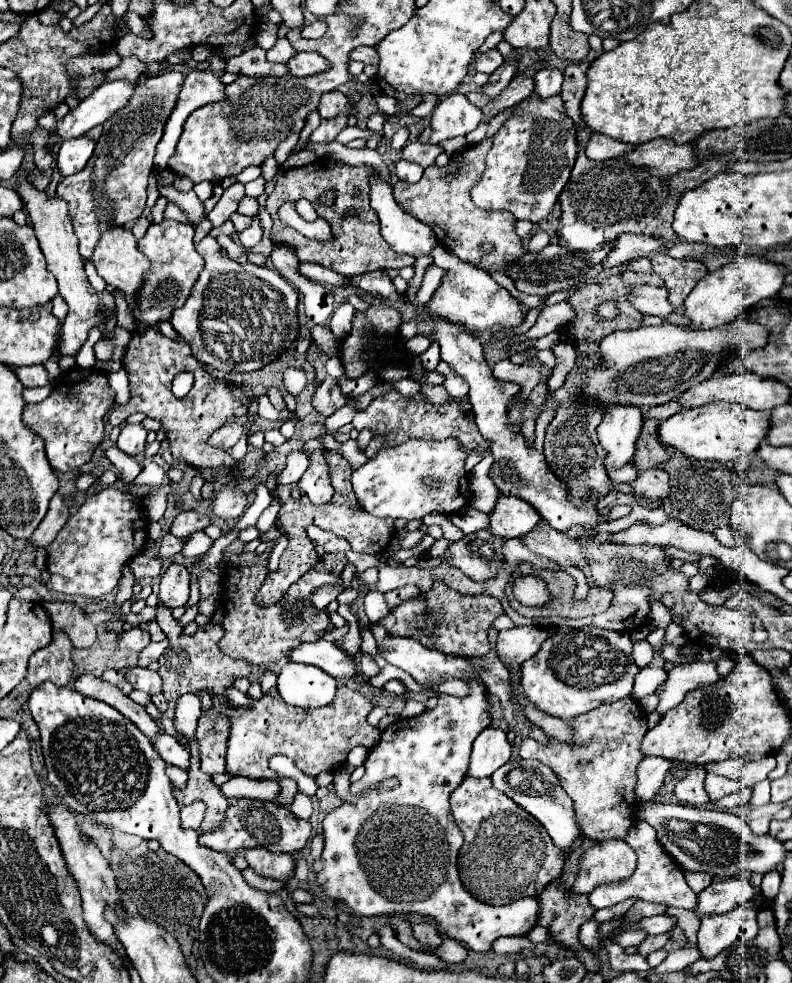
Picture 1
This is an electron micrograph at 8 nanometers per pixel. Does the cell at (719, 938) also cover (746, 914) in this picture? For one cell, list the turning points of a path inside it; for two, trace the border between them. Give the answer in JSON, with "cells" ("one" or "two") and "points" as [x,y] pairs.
{"cells":"one","points":[[734,925]]}

